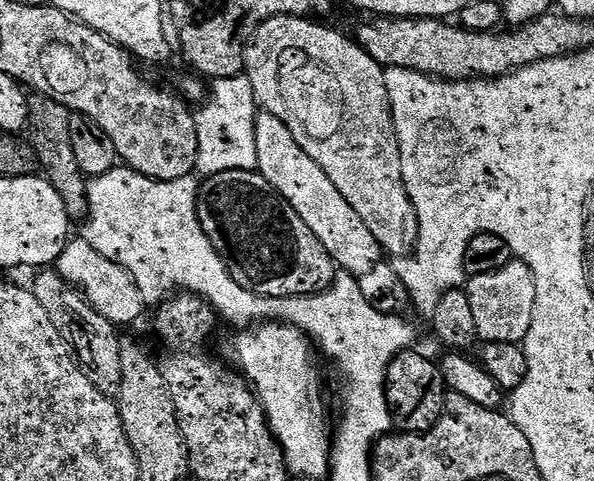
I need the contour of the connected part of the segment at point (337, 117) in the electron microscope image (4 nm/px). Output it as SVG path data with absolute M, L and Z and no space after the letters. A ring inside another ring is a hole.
M274 16L266 20L264 24L259 25L256 32L253 33L249 43L245 48L245 75L249 82L253 82L253 94L255 95L258 107L264 112L269 112L281 118L285 126L289 126L289 134L297 138L297 146L309 154L329 174L329 182L341 190L341 198L361 214L361 222L373 230L373 238L377 238L379 245L383 247L384 253L395 255L395 258L410 256L414 252L417 242L419 241L419 219L417 210L407 193L405 178L401 174L401 150L399 149L399 139L395 133L395 123L391 113L391 103L389 102L389 90L385 90L385 69L382 64L377 63L372 56L359 45L354 39L342 36L335 28L326 28L323 22L316 22L314 19L305 16Z

